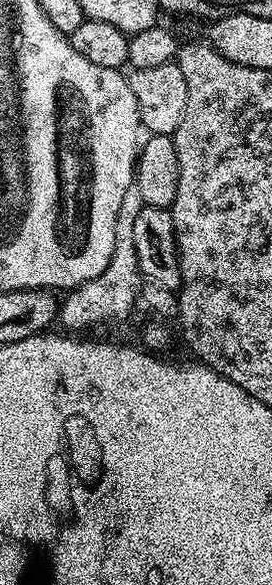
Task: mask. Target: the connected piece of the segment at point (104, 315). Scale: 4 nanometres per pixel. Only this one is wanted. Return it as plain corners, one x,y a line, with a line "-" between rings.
133,187
130,188
124,195
119,218
116,219
115,250
112,251
112,257
109,259
107,267
100,272
100,275
69,290
61,298
60,323
62,321
63,327
66,328
63,330
94,329
97,325
106,325
113,317
128,316
134,300
135,303
139,300
140,286
144,278
138,266
134,228
136,227
136,217
140,215
143,207
140,191

